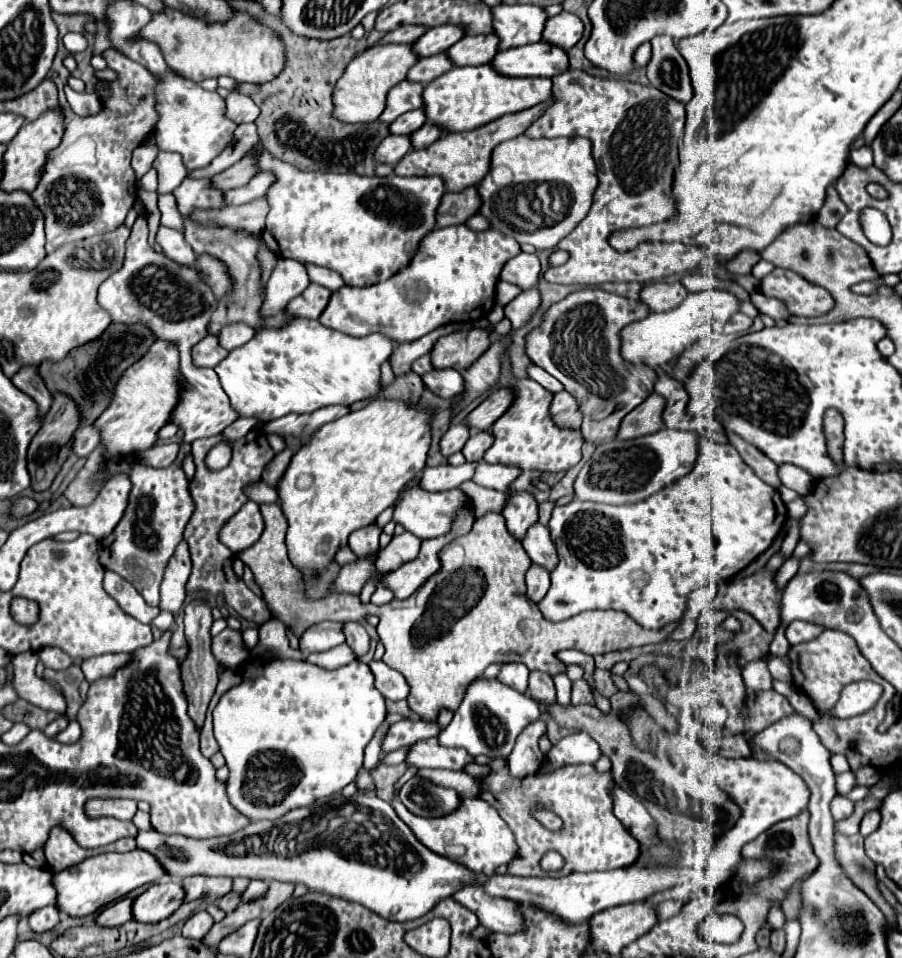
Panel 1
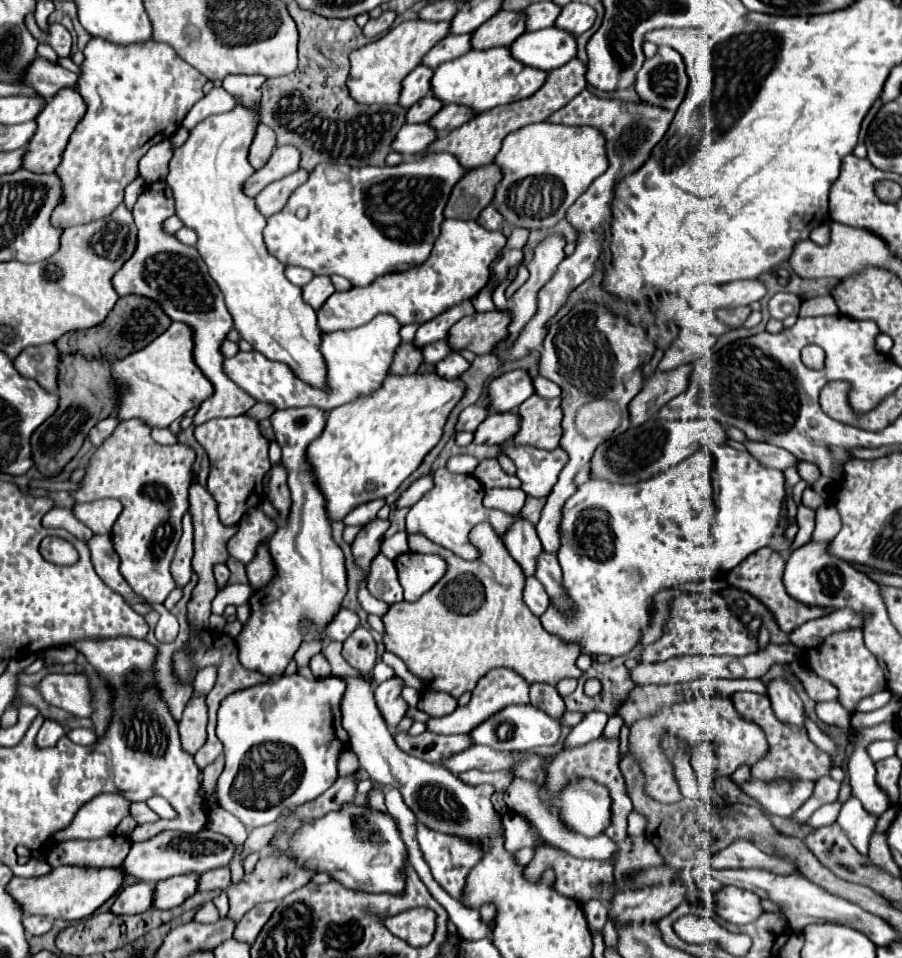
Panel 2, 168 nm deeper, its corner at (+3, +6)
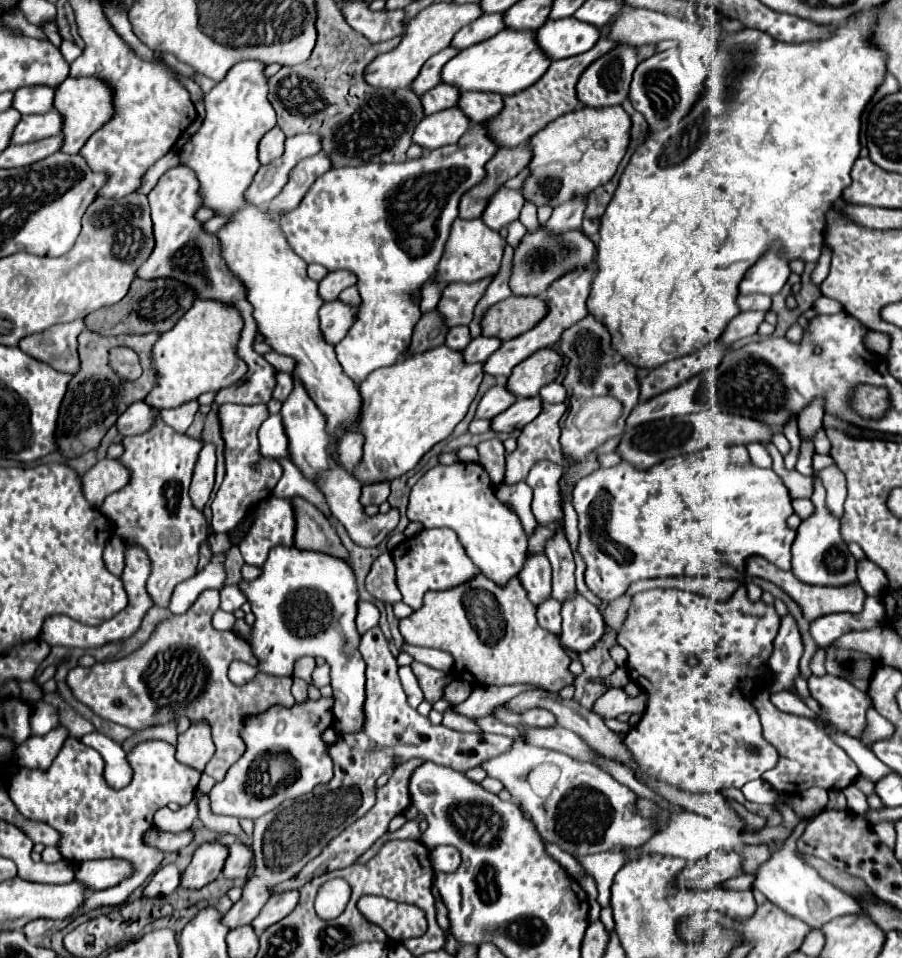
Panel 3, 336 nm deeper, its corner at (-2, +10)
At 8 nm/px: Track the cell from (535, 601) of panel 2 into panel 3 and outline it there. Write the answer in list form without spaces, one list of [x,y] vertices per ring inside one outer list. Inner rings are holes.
[[[551,597],[551,601],[543,601],[543,605],[539,605],[539,609],[537,609],[539,625],[551,633],[561,633],[559,611],[561,611],[561,603],[555,601],[555,597]]]

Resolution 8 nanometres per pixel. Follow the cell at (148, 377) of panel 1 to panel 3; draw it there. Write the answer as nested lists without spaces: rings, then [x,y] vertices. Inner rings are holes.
[[[195,301],[177,325],[163,333],[151,349],[157,383],[145,397],[149,405],[155,409],[173,409],[207,391],[217,393],[239,381],[247,371],[247,365],[235,355],[235,343],[241,327],[243,319],[237,309],[217,301]]]

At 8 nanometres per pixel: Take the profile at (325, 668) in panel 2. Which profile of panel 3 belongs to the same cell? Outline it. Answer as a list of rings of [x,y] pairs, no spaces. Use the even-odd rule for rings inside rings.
[[[319,665],[315,671],[313,671],[313,681],[317,687],[323,687],[329,683],[329,665]]]

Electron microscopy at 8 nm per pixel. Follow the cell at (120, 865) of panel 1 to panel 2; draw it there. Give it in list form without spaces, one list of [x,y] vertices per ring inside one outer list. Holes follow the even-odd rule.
[[[58,867],[44,877],[34,877],[34,879],[14,877],[8,883],[6,891],[12,895],[12,899],[18,903],[24,915],[44,915],[52,919],[78,921],[92,915],[106,899],[110,899],[122,885],[122,879],[124,877],[120,873],[120,867],[110,867],[110,869]]]

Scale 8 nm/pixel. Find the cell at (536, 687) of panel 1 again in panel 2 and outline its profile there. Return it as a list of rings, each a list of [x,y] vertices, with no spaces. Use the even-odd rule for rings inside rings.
[[[532,685],[530,701],[534,707],[542,709],[546,715],[550,715],[554,719],[562,719],[564,711],[566,711],[562,697],[558,695],[556,687],[552,687],[552,685]]]

